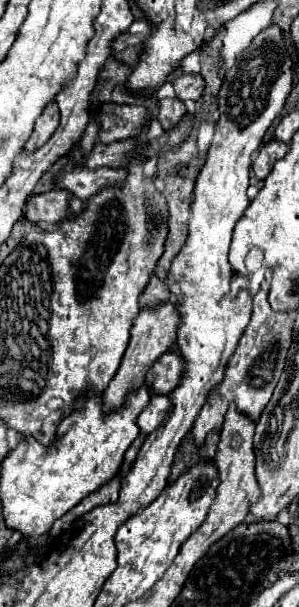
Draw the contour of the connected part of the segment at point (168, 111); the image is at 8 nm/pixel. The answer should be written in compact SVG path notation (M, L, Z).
M173 97L173 99L159 99L157 101L157 115L155 117L163 125L165 131L173 129L183 119L185 113L187 113L187 109L185 109L183 101L179 101L177 97Z

